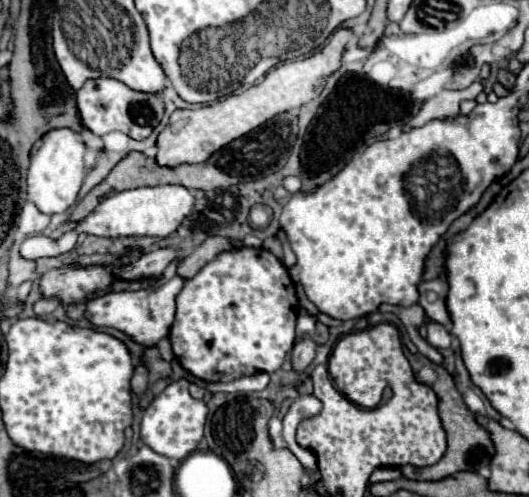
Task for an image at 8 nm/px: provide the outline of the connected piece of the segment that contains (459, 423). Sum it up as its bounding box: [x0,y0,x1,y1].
[417,366,495,480]

